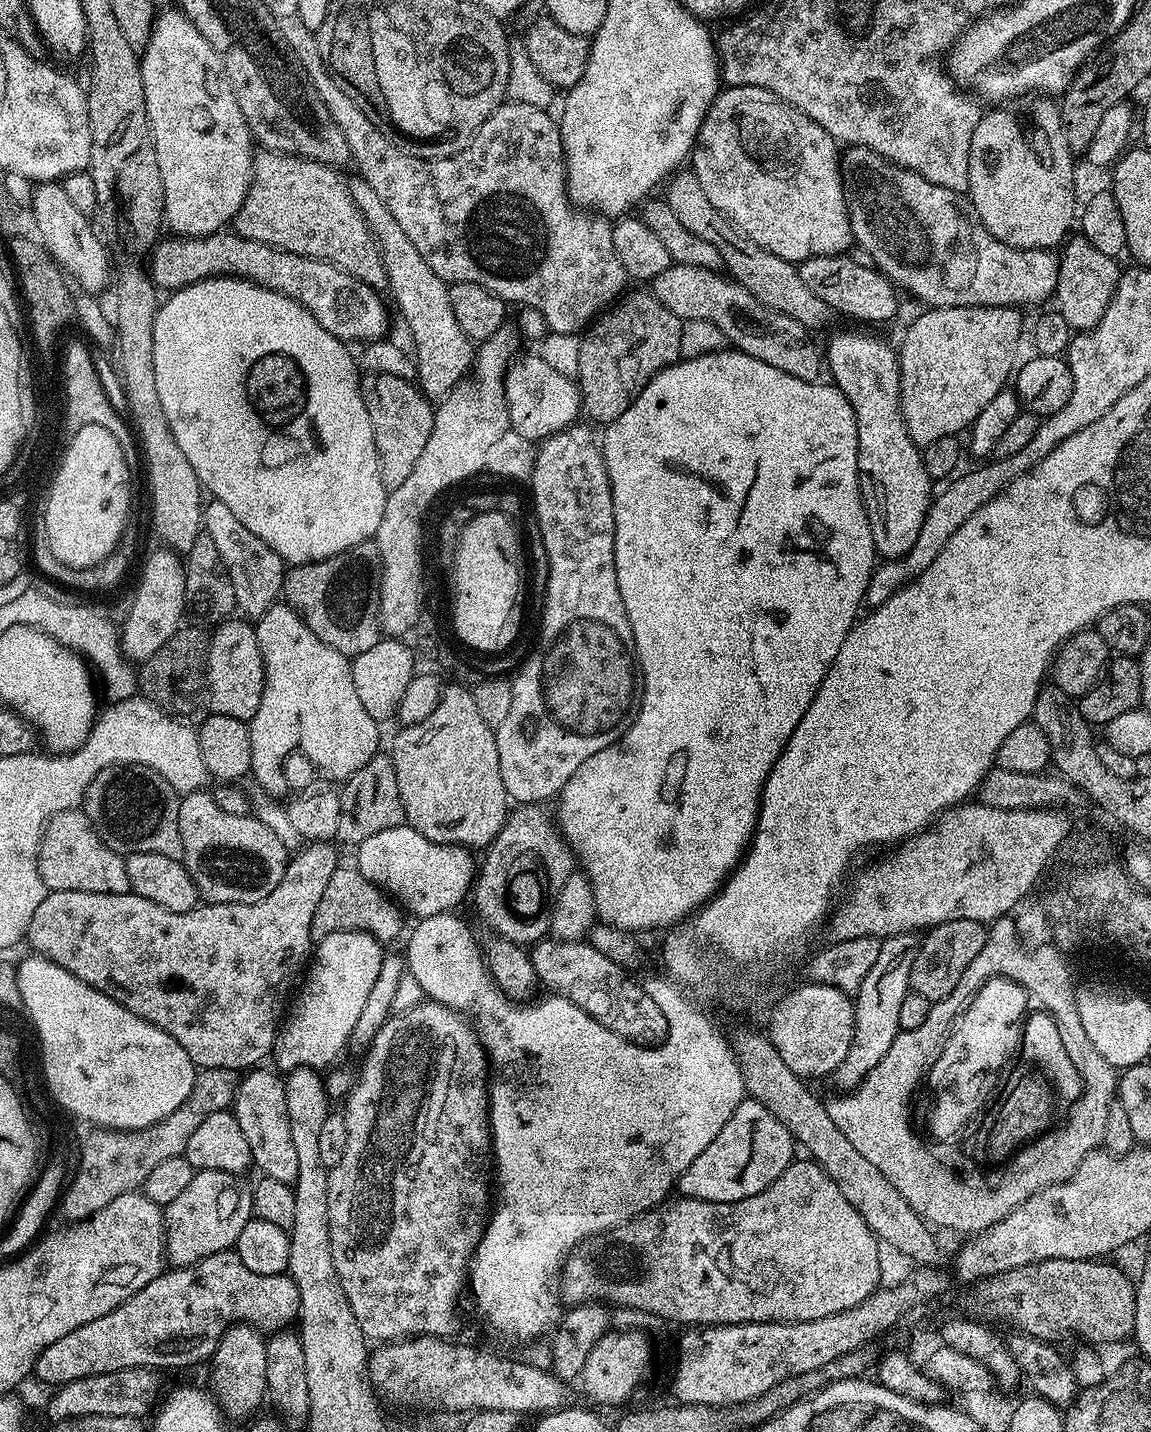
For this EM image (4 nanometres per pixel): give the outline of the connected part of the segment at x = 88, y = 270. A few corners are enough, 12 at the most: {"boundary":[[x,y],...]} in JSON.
{"boundary":[[37,183],[40,243],[81,293],[108,284],[108,252],[63,183]]}

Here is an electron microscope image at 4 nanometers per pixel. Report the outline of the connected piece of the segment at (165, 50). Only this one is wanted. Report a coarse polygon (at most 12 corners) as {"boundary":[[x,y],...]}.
{"boundary":[[179,8],[140,56],[177,237],[246,198],[254,137],[222,58]]}

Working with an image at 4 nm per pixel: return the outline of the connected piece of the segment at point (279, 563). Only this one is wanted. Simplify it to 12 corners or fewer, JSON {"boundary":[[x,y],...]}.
{"boundary":[[209,499],[206,534],[222,554],[237,609],[259,618],[281,599],[286,561]]}

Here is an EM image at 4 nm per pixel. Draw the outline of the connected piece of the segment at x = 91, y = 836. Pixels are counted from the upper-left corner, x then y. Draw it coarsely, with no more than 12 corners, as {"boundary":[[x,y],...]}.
{"boundary":[[83,810],[50,817],[36,869],[53,892],[122,894],[124,856]]}

